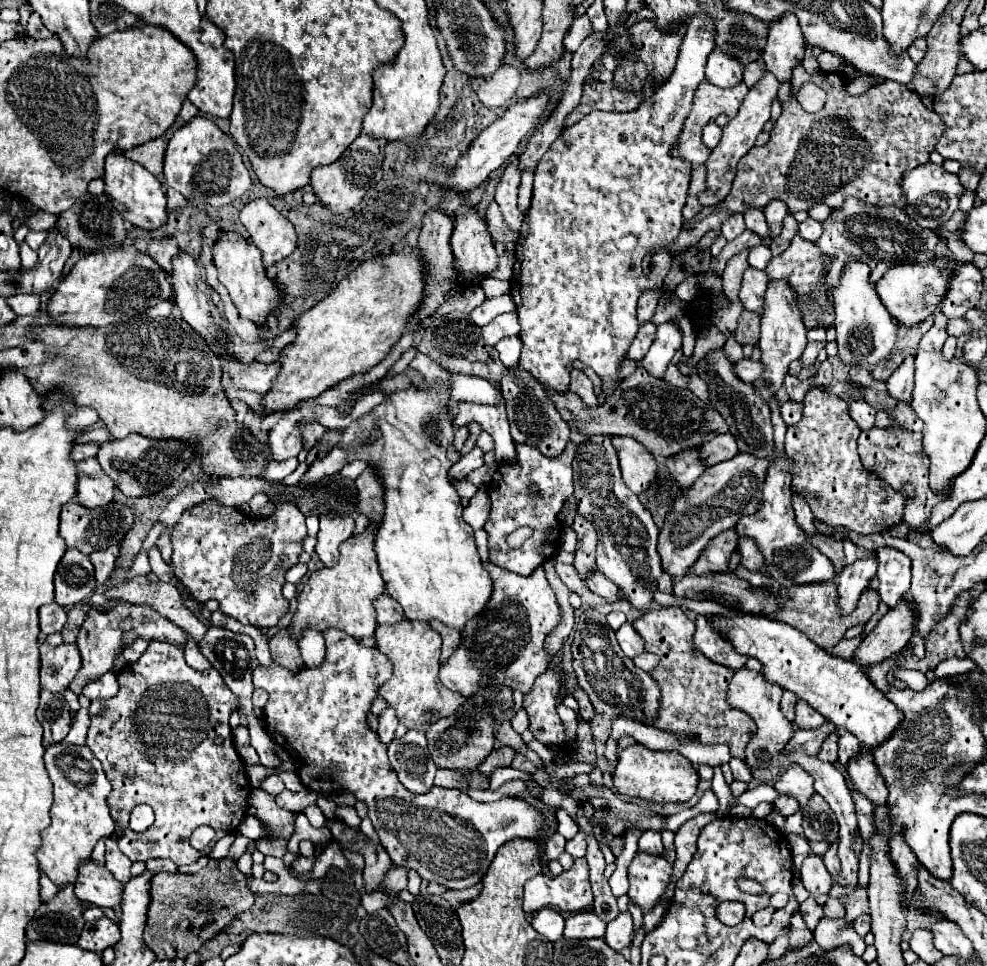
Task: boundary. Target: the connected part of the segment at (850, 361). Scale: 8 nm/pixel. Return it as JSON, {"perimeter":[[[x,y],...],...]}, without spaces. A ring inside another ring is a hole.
{"perimeter":[[[850,262],[844,268],[840,286],[832,292],[834,312],[836,312],[836,340],[838,340],[838,356],[848,366],[862,366],[867,369],[875,367],[879,362],[890,358],[898,326],[894,324],[890,312],[880,302],[874,286],[870,286],[870,268],[862,262]]]}

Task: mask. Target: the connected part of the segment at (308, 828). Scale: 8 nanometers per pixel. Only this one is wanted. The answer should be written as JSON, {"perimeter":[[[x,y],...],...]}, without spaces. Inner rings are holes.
{"perimeter":[[[300,812],[296,815],[294,834],[287,843],[288,851],[294,855],[300,856],[299,843],[302,840],[309,840],[315,844],[322,844],[325,841],[331,841],[332,834],[327,827],[326,831],[320,831],[312,827],[305,814]]]}

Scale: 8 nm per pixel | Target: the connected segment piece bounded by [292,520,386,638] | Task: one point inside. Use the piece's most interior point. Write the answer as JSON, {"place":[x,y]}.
{"place":[343,596]}

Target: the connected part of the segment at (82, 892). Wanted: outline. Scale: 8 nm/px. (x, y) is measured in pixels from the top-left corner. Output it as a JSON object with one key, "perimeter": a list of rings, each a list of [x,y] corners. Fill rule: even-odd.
{"perimeter":[[[92,858],[82,864],[82,872],[78,872],[78,880],[74,882],[74,894],[102,908],[118,908],[122,904],[122,884],[106,866],[98,866]]]}

